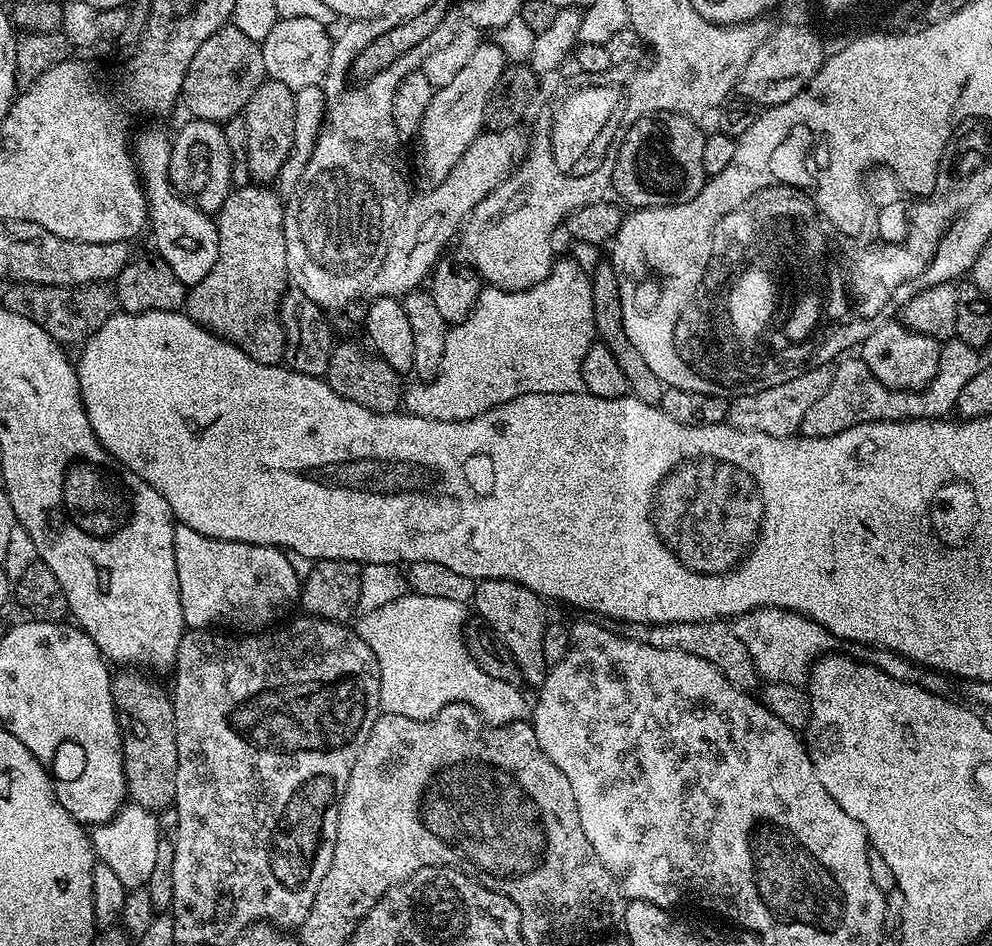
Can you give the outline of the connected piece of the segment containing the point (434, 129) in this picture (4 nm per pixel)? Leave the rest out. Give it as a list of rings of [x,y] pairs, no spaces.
[[[481,41],[477,43],[470,61],[454,76],[449,86],[433,91],[416,136],[416,142],[420,144],[420,150],[416,154],[416,168],[423,189],[433,188],[444,182],[455,163],[466,152],[466,147],[483,131],[486,102],[507,64],[505,55],[495,42]]]

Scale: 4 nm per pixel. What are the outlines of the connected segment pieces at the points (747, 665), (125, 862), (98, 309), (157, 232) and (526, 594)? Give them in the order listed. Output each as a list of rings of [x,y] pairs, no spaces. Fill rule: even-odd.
[[[703,620],[702,622],[674,622],[673,624],[625,624],[619,625],[621,636],[630,642],[642,642],[642,646],[654,646],[658,650],[682,650],[694,654],[694,658],[706,658],[736,688],[752,690],[758,681],[758,673],[750,658],[750,650],[742,646],[738,634],[734,634],[728,620]]]
[[[131,802],[125,803],[114,819],[91,829],[90,839],[99,863],[110,866],[124,888],[131,890],[148,885],[150,874],[154,874],[154,864],[158,862],[158,842],[162,839],[162,824],[157,813]]]
[[[12,282],[5,288],[8,289],[2,296],[2,303],[10,310],[14,310],[14,314],[22,318],[30,318],[34,326],[42,326],[42,330],[50,334],[52,341],[61,346],[87,344],[89,338],[118,311],[116,293],[108,284],[83,284],[77,288],[63,288]]]
[[[148,128],[137,136],[135,133],[134,159],[148,197],[148,219],[153,227],[155,251],[164,259],[166,266],[178,274],[178,282],[191,286],[202,282],[202,278],[214,270],[214,262],[218,262],[218,230],[215,219],[209,213],[195,208],[173,188],[170,182],[171,153],[172,136],[162,129]]]
[[[482,580],[476,586],[475,615],[491,624],[492,629],[502,638],[502,642],[514,654],[514,662],[520,667],[520,679],[526,685],[539,686],[548,677],[549,664],[542,655],[542,638],[546,634],[550,617],[544,607],[545,601],[526,586],[512,580]]]

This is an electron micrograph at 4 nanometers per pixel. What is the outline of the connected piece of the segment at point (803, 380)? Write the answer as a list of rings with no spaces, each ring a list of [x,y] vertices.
[[[823,364],[817,368],[798,374],[798,378],[790,378],[782,382],[782,386],[770,386],[766,390],[758,390],[754,394],[737,396],[729,403],[727,423],[733,428],[750,430],[758,434],[771,436],[795,436],[800,432],[802,418],[806,418],[806,410],[826,394],[832,381],[834,368],[832,364]]]

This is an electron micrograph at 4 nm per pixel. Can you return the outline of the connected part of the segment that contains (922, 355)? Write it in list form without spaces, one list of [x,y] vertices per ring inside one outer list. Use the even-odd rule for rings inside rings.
[[[888,318],[877,323],[876,329],[862,341],[858,356],[866,362],[870,374],[874,374],[874,378],[878,378],[884,388],[918,392],[936,376],[940,368],[941,347],[941,341],[937,337],[918,334],[904,323]]]

